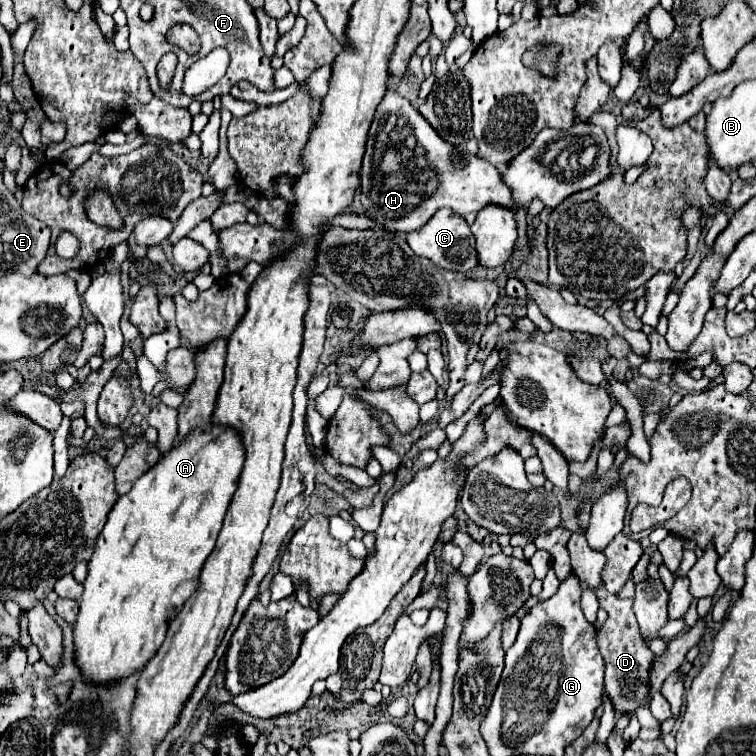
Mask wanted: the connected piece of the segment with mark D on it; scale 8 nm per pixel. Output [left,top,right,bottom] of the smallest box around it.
[595,585,653,713]

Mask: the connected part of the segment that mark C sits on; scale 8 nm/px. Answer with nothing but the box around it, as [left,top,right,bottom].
[405,209,477,271]

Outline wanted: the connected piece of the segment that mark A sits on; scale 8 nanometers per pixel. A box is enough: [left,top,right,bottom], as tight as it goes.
[73,425,243,687]

